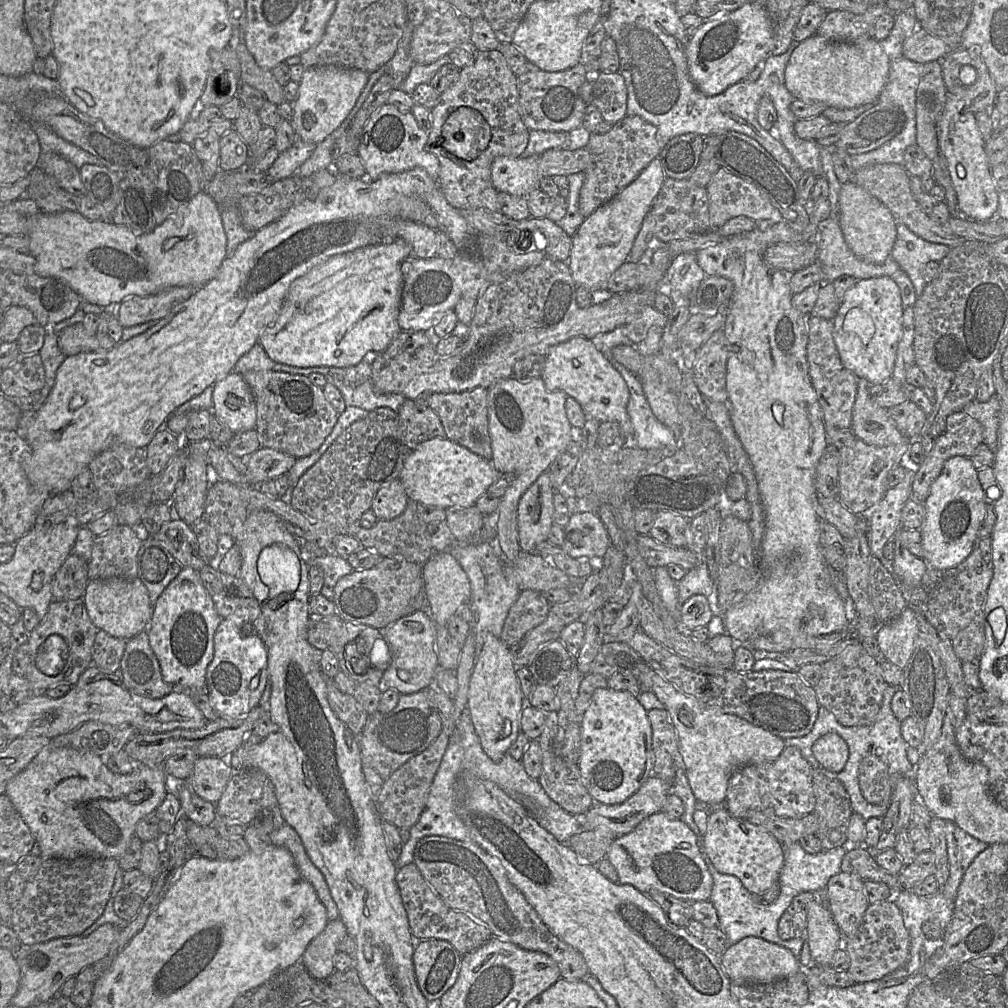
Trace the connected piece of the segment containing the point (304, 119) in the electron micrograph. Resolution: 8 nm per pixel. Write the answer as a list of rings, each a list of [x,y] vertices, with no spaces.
[[[336,66],[306,68],[298,96],[294,102],[290,102],[293,106],[292,126],[297,138],[319,144],[333,133],[355,106],[368,78],[369,73],[359,69]]]

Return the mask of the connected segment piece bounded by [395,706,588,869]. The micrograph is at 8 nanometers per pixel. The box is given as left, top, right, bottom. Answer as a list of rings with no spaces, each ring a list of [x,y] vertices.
[[[466,706],[449,737],[448,746],[431,784],[425,809],[409,829],[409,840],[403,844],[401,854],[395,862],[397,869],[414,862],[415,846],[423,837],[444,836],[464,842],[472,841],[469,830],[459,816],[459,807],[478,780],[489,780],[497,784],[559,842],[566,843],[573,834],[588,831],[581,828],[575,815],[565,811],[547,795],[538,780],[528,776],[521,761],[515,760],[509,753],[501,760],[493,761],[485,753]]]

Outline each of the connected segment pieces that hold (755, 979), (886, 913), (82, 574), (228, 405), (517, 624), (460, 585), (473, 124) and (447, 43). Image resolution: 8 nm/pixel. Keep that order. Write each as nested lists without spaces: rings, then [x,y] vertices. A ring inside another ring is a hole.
[[[755,936],[728,946],[720,955],[720,961],[730,982],[736,984],[769,984],[801,970],[798,958],[789,949]]]
[[[894,900],[869,904],[856,933],[844,939],[843,947],[850,958],[847,973],[854,983],[880,980],[903,966],[910,952],[910,936]]]
[[[71,553],[54,575],[51,587],[53,599],[83,599],[88,582],[88,562]]]
[[[235,371],[214,383],[212,413],[234,433],[256,428],[256,402],[243,376]]]
[[[520,591],[517,600],[509,610],[499,638],[505,645],[511,647],[546,620],[550,605],[541,592]]]
[[[449,550],[435,552],[422,566],[427,611],[436,625],[447,626],[450,617],[468,603],[467,574]]]
[[[463,106],[448,116],[436,144],[441,144],[447,151],[460,159],[472,161],[488,147],[491,136],[491,128],[481,113],[473,108]]]
[[[450,7],[444,13],[428,12],[423,23],[416,27],[411,41],[411,56],[414,64],[429,65],[447,56],[462,43],[470,41],[472,20],[465,14]]]

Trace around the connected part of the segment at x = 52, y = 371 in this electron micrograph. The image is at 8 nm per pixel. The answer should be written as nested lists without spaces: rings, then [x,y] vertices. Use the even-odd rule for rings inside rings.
[[[79,307],[71,317],[51,326],[43,326],[46,330],[46,334],[43,346],[38,354],[41,357],[45,370],[45,384],[39,391],[40,399],[35,403],[33,407],[34,411],[39,411],[45,403],[55,383],[56,372],[66,357],[58,346],[58,333],[68,326],[82,322],[85,314],[86,313]]]

